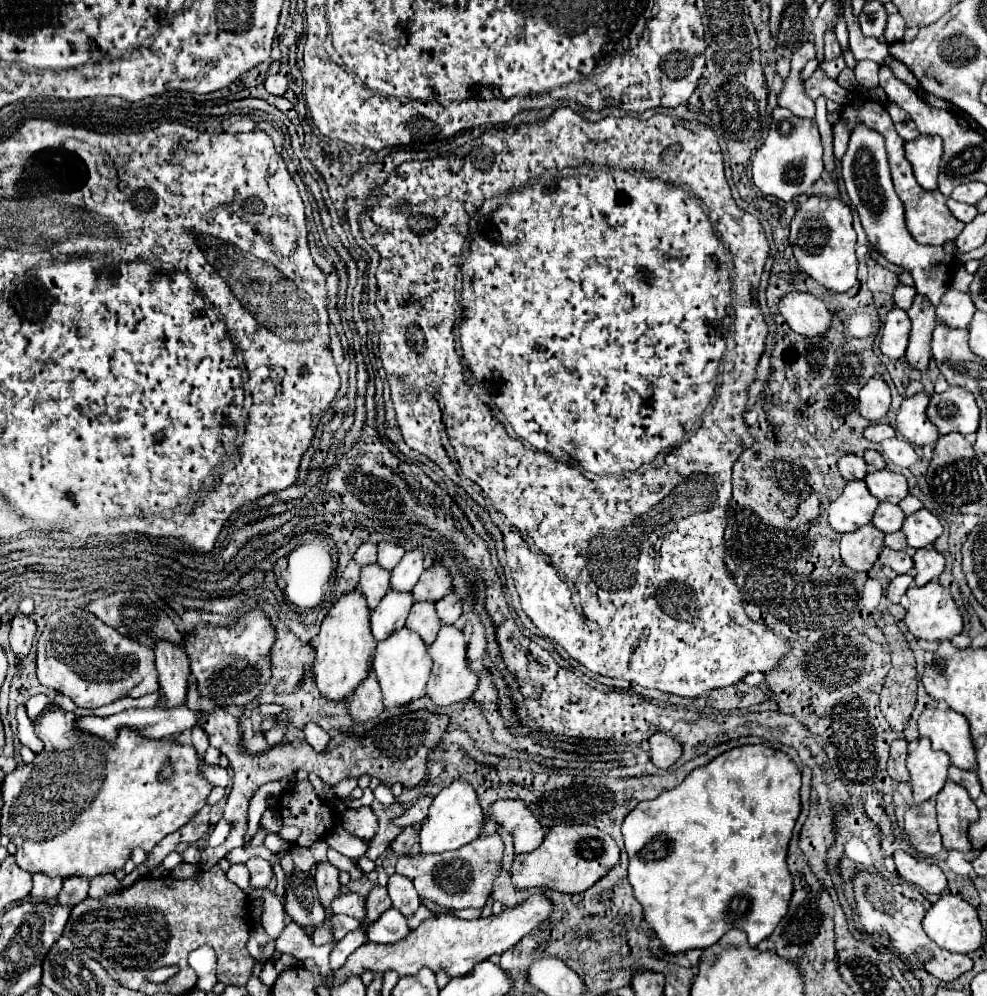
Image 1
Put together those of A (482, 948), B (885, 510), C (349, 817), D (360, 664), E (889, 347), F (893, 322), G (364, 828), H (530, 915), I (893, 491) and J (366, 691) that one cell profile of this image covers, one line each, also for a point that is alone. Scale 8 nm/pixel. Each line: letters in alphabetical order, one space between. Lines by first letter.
A H
B
C G
D
E F
I
J

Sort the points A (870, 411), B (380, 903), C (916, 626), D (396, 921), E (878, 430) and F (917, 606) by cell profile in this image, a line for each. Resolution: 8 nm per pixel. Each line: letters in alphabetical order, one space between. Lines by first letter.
A
B
C F
D
E

